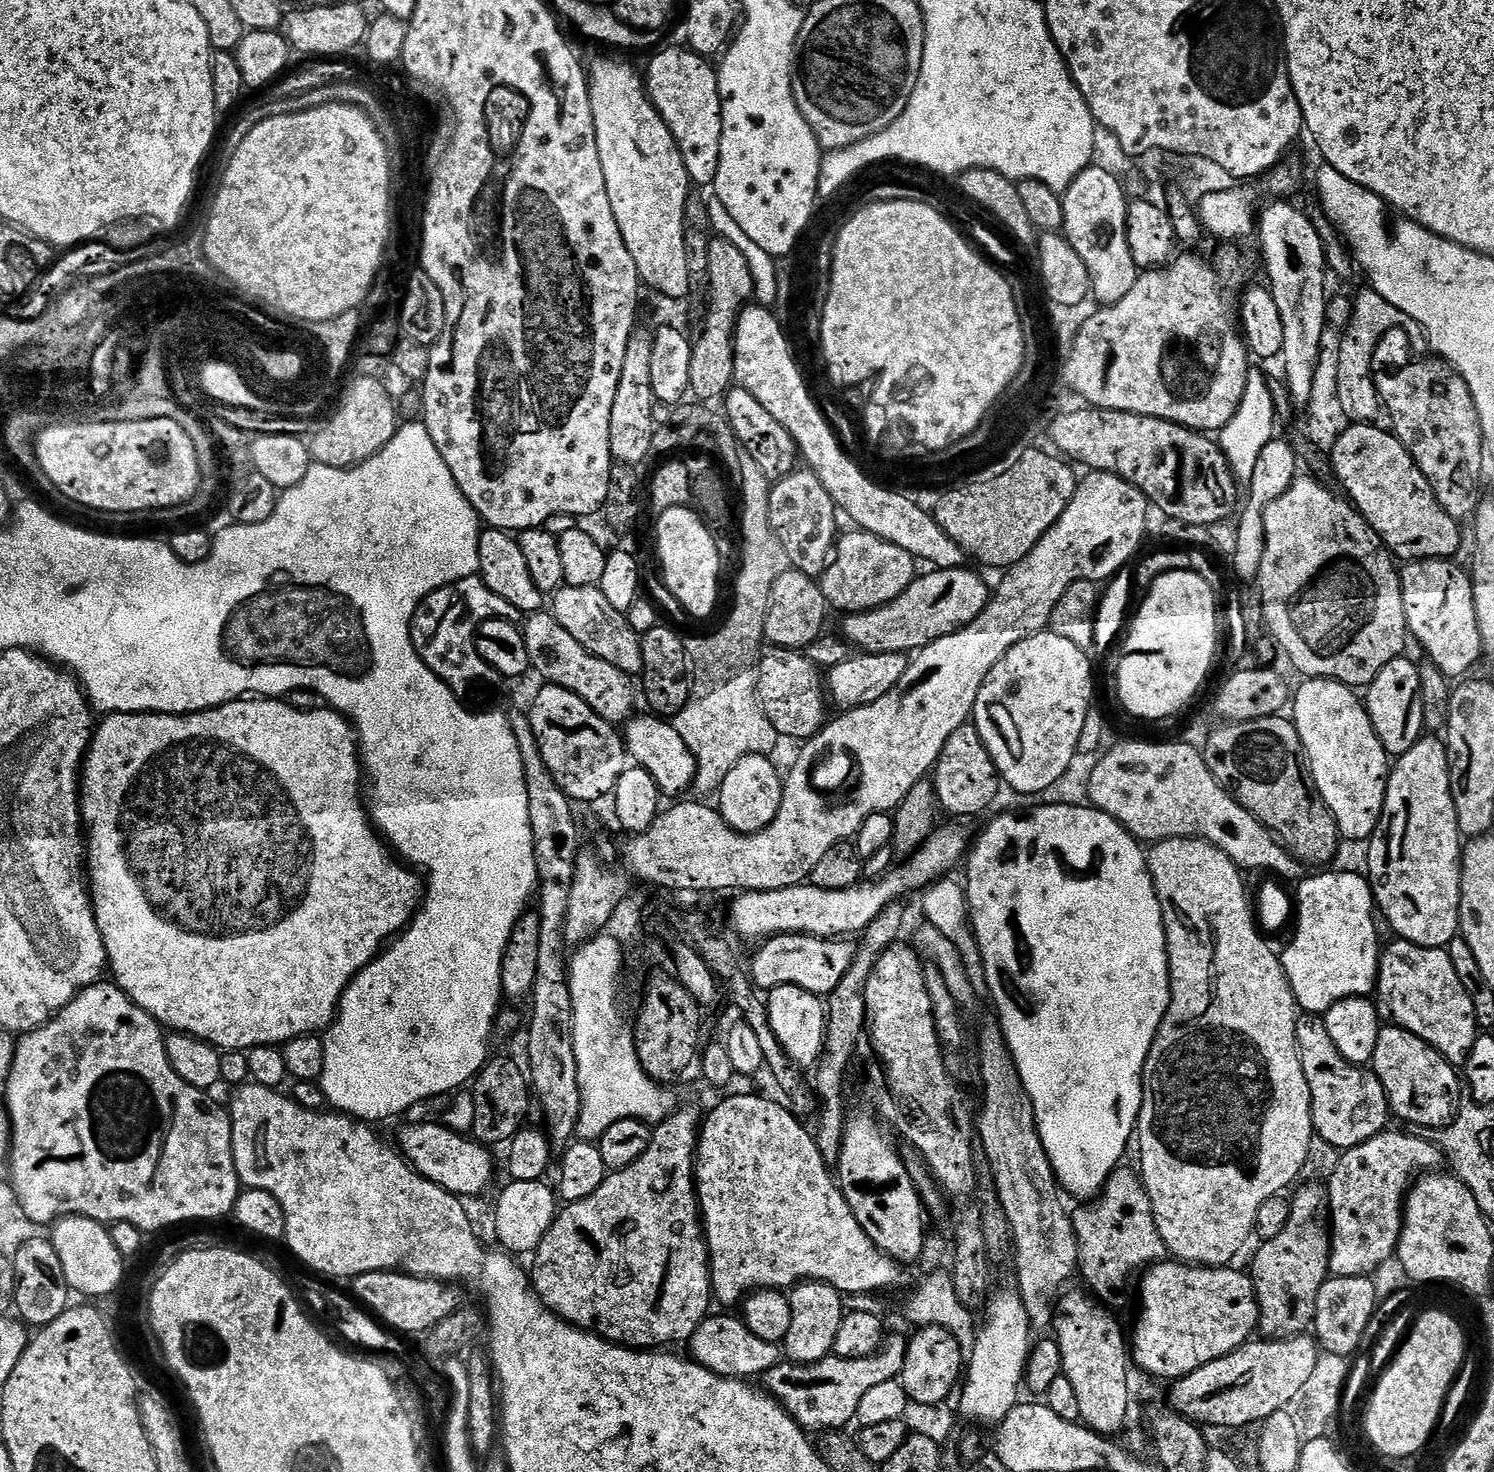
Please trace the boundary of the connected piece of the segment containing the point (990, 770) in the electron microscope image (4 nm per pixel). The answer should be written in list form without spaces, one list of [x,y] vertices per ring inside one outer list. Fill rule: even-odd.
[[[975,723],[958,726],[958,730],[946,738],[936,760],[934,785],[939,807],[952,816],[976,816],[995,802],[1002,789],[1000,773],[996,771],[996,763],[990,758]]]

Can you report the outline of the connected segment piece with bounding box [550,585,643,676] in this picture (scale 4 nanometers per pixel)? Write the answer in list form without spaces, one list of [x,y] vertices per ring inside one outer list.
[[[563,585],[556,590],[552,599],[554,602],[550,604],[550,610],[553,616],[585,650],[602,658],[603,661],[610,662],[616,669],[629,676],[641,675],[643,668],[641,637],[630,626],[627,615],[615,610],[597,585],[590,587]]]

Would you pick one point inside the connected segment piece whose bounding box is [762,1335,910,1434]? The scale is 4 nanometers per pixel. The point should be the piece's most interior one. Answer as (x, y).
(822, 1397)

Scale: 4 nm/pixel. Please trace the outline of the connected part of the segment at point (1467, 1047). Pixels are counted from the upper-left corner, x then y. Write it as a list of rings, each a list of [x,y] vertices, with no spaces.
[[[1393,939],[1393,944],[1380,953],[1380,978],[1376,982],[1374,1003],[1381,1015],[1388,1016],[1393,1025],[1405,1028],[1418,1038],[1425,1040],[1431,1048],[1438,1049],[1453,1066],[1467,1065],[1470,1050],[1474,1050],[1474,1042],[1478,1035],[1476,1011],[1472,995],[1462,986],[1462,978],[1458,978],[1458,970],[1454,970],[1454,962],[1450,954],[1443,948],[1423,948],[1409,940]]]

